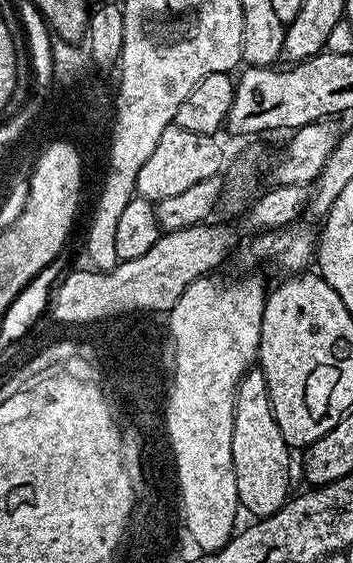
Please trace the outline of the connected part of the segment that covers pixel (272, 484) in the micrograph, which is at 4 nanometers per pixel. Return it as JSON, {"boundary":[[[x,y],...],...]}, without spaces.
{"boundary":[[[253,368],[244,375],[240,387],[236,389],[232,455],[240,505],[257,519],[268,518],[278,512],[290,497],[288,454],[290,447],[282,440],[282,432],[278,432],[264,374],[259,368]]]}

